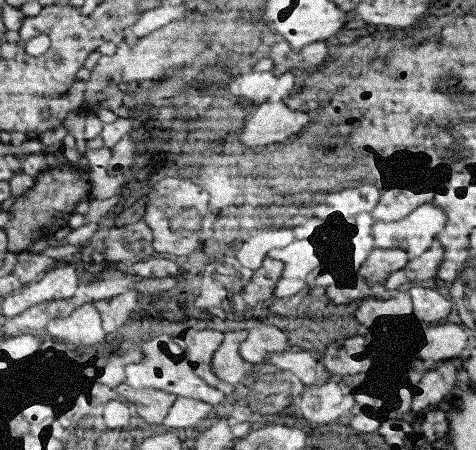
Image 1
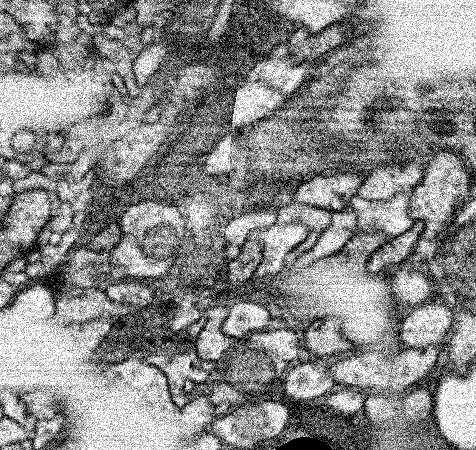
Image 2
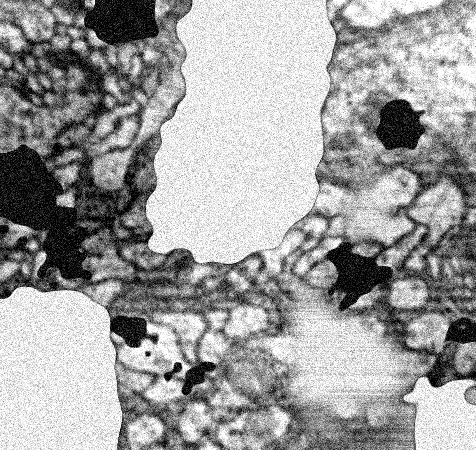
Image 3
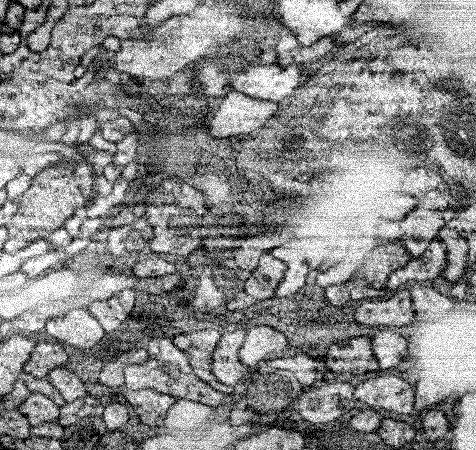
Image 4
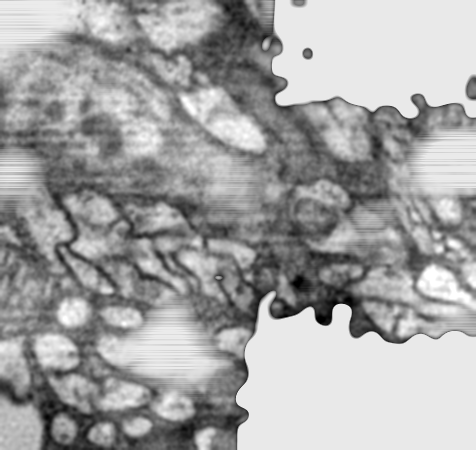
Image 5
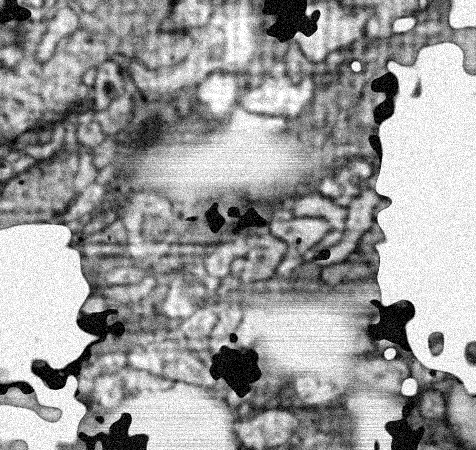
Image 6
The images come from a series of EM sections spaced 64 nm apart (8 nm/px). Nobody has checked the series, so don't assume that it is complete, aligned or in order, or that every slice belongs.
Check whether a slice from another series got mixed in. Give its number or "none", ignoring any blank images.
none

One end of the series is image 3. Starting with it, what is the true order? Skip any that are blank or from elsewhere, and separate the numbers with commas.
3, 5, 2, 1, 4, 6

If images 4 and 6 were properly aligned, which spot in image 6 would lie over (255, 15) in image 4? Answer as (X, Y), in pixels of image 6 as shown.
(261, 33)

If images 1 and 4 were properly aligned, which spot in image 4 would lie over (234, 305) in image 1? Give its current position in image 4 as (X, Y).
(232, 307)

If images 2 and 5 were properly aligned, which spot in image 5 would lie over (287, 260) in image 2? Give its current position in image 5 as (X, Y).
(193, 283)

